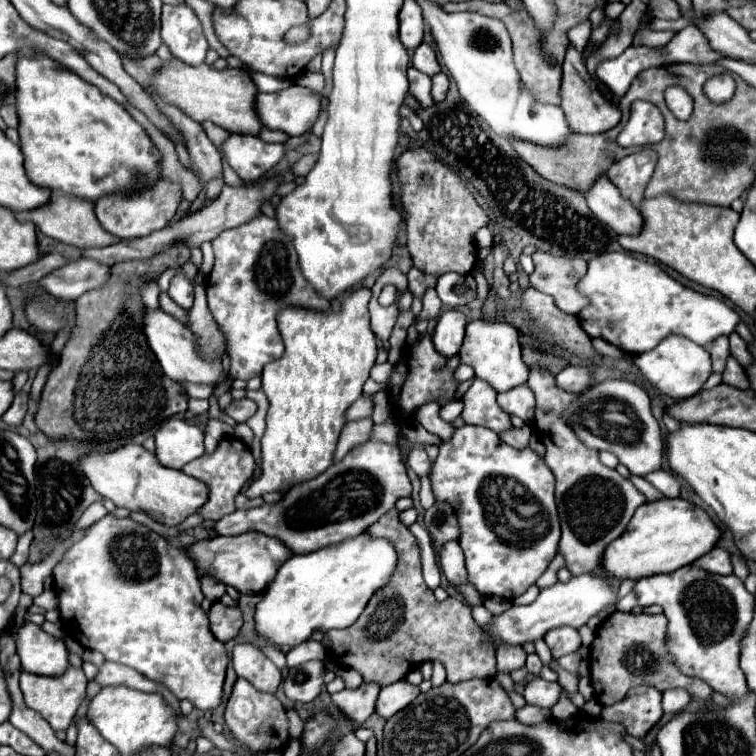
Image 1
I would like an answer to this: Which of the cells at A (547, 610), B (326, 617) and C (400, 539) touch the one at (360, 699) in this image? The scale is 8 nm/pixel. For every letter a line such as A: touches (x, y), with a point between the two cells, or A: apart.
A: apart
B: apart
C: touches (373, 682)

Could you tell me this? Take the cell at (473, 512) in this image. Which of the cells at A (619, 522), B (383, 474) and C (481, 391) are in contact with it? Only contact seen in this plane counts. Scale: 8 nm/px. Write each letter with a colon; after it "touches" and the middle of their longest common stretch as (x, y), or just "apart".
A: touches (555, 501)
B: apart
C: touches (484, 427)

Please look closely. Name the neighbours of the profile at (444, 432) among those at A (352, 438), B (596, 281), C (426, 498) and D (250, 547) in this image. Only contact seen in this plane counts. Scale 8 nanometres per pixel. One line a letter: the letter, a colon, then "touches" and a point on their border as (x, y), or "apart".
A: apart
B: apart
C: apart
D: apart

